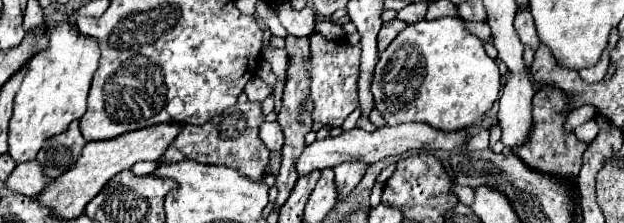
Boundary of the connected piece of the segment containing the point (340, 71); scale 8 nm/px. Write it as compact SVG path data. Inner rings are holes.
M319 33L311 35L311 99L315 101L313 121L345 121L347 115L359 107L359 95L357 95L359 61L361 61L361 45L351 45L345 39L329 41Z

